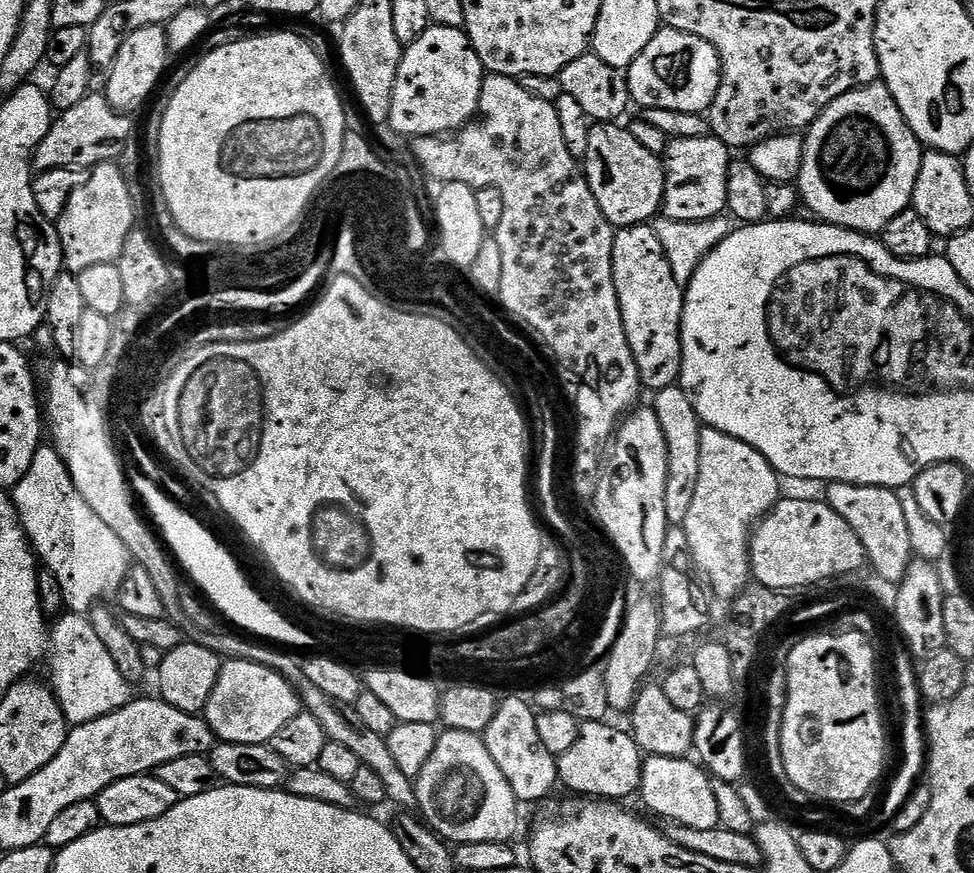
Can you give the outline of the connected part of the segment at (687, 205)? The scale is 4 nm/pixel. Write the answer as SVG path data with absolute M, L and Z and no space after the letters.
M709 134L698 138L676 138L669 143L663 157L664 203L662 212L667 219L678 222L702 222L721 215L727 209L726 174L730 163L730 150L721 140Z

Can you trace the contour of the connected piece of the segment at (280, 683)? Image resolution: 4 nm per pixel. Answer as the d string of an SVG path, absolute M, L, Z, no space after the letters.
M224 660L220 665L218 682L203 710L204 721L210 726L217 741L226 744L269 743L302 711L301 697L286 677L274 669L252 661Z

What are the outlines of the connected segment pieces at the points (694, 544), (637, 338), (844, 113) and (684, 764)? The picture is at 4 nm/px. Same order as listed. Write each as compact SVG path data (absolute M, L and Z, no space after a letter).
M701 427L700 437L702 462L698 462L698 486L694 486L694 503L686 513L682 531L688 539L688 552L697 570L708 579L713 594L731 602L749 587L750 529L781 499L782 480L770 462L746 442L705 427Z
M651 223L635 224L617 231L612 273L626 338L638 366L641 385L645 389L652 388L653 393L673 387L680 379L682 366L680 327L684 288L674 282L674 270L670 270L666 250L662 250L662 242L658 242L658 234Z
M877 82L865 88L855 88L853 92L842 94L842 98L830 102L824 113L806 129L803 142L798 196L803 207L805 204L813 212L809 212L813 217L826 224L848 228L851 232L879 234L890 218L898 218L898 214L909 211L925 149L892 101L887 84Z
M648 756L644 761L644 769L642 770L642 782L638 793L639 799L644 799L644 804L652 812L657 812L660 816L665 816L665 821L673 824L681 824L682 826L690 826L694 830L710 830L711 828L721 827L718 816L718 802L715 801L715 792L712 789L714 783L713 777L699 763L691 764L691 759L681 758L679 756Z

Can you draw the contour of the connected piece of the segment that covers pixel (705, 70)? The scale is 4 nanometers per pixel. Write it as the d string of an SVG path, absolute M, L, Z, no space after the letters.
M667 26L661 27L656 37L638 54L638 58L626 69L628 78L628 89L633 101L641 109L661 108L662 110L674 110L675 112L695 112L697 114L707 113L708 107L714 102L714 94L718 94L720 85L720 59L710 46L702 38L694 34L686 34L682 30L674 30Z

